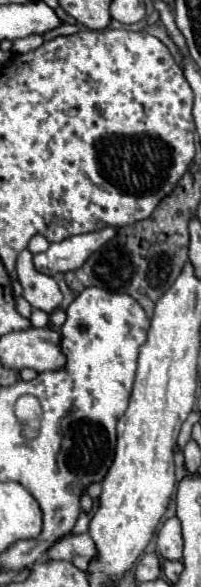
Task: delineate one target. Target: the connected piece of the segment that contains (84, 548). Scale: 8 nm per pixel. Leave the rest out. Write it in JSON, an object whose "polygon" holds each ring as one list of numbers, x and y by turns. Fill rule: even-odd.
{"polygon":[[69,533,51,545,51,549,47,551,47,557,71,561,79,569,87,571,89,559,95,557,95,543,91,541,89,533,81,533,81,535]]}

